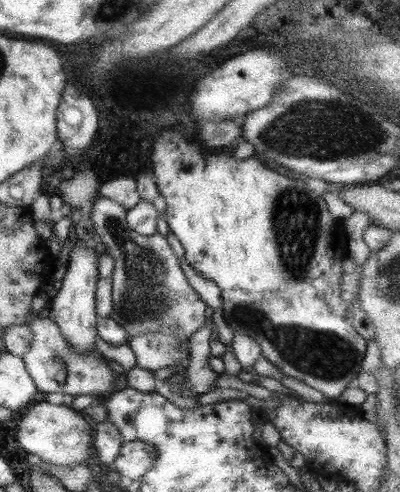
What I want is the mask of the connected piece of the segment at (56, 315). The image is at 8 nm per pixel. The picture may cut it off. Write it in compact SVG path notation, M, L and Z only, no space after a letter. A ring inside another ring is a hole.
M77 241L75 247L69 254L67 272L63 278L62 287L58 292L53 292L54 302L49 316L56 321L60 327L62 338L70 343L74 351L80 353L92 353L96 349L96 282L98 282L98 263L96 263L96 252L87 243Z

